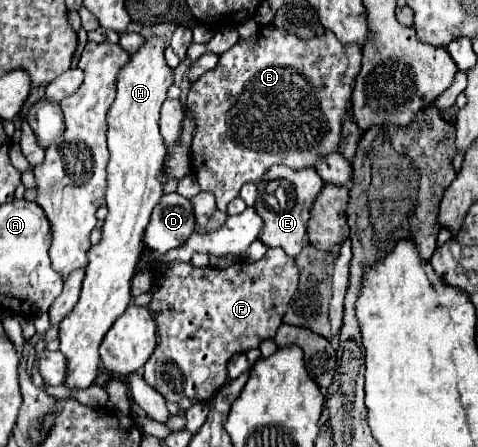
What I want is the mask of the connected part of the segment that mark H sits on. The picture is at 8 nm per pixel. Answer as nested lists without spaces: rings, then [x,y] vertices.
[[[156,37],[146,39],[118,75],[116,99],[108,111],[108,215],[102,225],[100,243],[92,245],[88,251],[80,301],[72,309],[72,315],[60,323],[60,351],[68,359],[68,387],[84,389],[92,385],[100,363],[98,347],[114,321],[132,303],[130,283],[136,275],[140,255],[146,249],[144,231],[152,209],[164,195],[166,179],[162,171],[166,167],[168,149],[160,135],[158,117],[172,81],[172,69],[164,59],[164,41]]]

